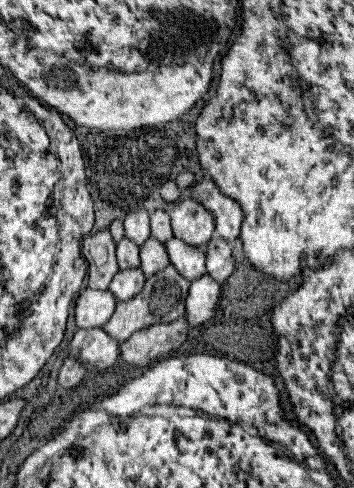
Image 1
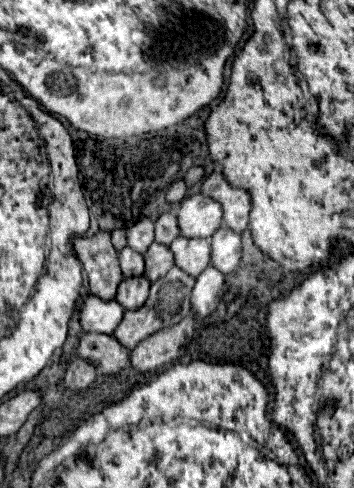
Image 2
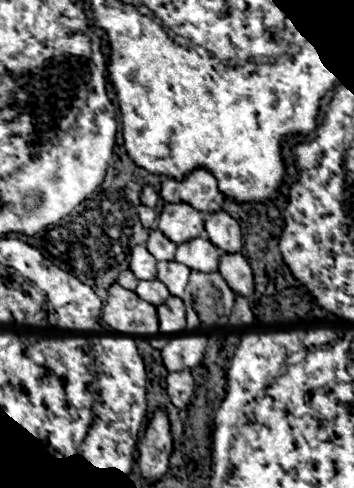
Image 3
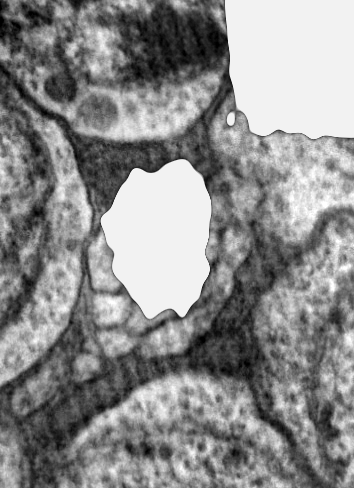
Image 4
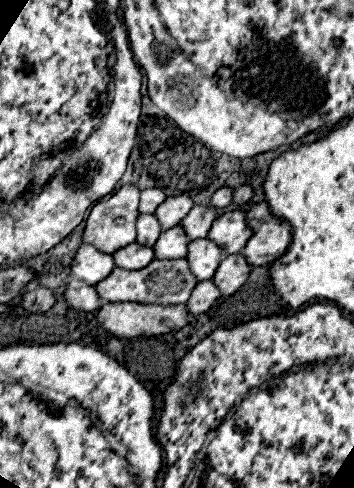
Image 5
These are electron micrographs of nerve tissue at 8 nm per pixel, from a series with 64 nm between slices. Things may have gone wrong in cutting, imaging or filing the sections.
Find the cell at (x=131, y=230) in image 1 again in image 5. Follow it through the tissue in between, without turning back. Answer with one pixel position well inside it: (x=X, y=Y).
(x=171, y=213)

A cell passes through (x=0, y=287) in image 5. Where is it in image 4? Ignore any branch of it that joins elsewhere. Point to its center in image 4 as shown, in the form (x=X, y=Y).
(x=38, y=389)

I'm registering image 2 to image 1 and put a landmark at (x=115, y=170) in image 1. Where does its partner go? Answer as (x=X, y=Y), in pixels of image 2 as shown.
(x=111, y=178)

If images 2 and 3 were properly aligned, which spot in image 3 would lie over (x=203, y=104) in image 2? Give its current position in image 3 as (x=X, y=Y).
(x=108, y=136)

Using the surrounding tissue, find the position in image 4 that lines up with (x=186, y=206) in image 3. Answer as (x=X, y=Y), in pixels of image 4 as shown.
(x=217, y=208)

